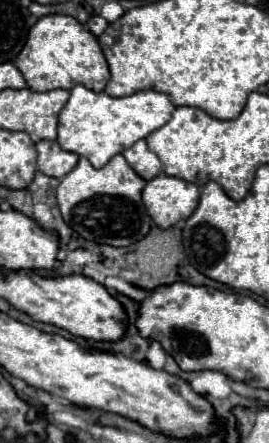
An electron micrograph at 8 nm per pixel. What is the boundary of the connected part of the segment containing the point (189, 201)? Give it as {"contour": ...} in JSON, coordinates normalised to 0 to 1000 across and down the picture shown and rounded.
{"contour":[[[613,391],[561,404],[532,427],[532,463],[561,494],[621,517],[695,494],[740,454],[740,422]]]}

